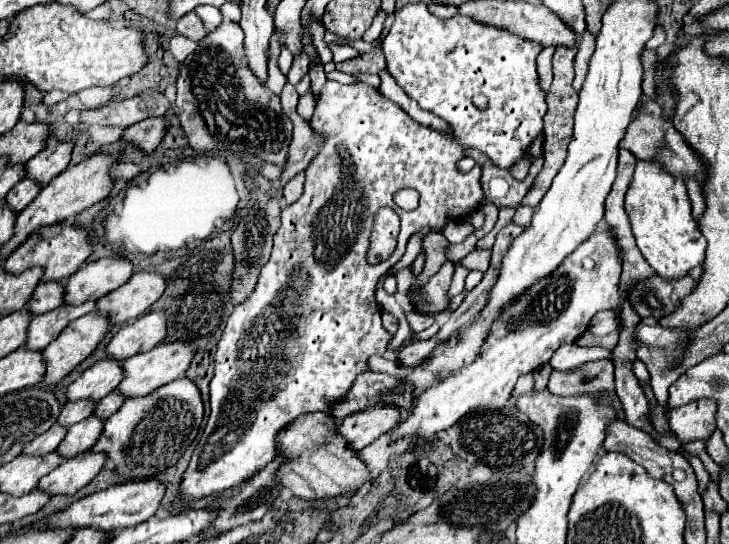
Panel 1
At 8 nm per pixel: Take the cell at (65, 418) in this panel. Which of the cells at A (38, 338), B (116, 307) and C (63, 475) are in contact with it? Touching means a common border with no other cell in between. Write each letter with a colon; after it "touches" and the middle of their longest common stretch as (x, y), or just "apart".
A: apart
B: apart
C: apart

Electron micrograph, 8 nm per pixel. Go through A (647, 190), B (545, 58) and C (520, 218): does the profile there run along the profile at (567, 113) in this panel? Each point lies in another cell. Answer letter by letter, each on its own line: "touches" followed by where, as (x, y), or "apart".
A: apart
B: touches (552, 69)
C: touches (528, 205)

